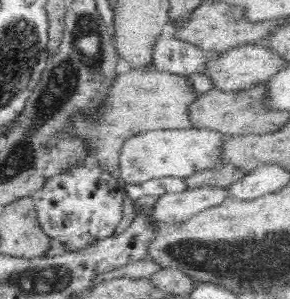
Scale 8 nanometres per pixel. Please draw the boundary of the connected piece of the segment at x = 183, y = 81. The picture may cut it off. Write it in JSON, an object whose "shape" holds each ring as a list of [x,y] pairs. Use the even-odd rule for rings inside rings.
{"shape":[[[133,70],[123,75],[117,76],[115,86],[113,86],[113,98],[109,98],[109,104],[107,104],[107,110],[105,114],[99,118],[99,124],[96,124],[96,120],[89,120],[89,122],[77,122],[75,129],[83,135],[89,135],[93,137],[93,143],[95,143],[95,150],[93,150],[93,159],[96,159],[101,168],[111,173],[116,180],[120,176],[119,156],[123,148],[123,144],[133,138],[133,136],[139,136],[145,132],[153,130],[179,130],[179,129],[191,129],[195,127],[193,123],[193,117],[191,117],[191,108],[197,100],[199,100],[199,92],[197,87],[193,84],[193,80],[189,78],[189,75],[176,75],[169,72],[163,72],[155,70]]]}

